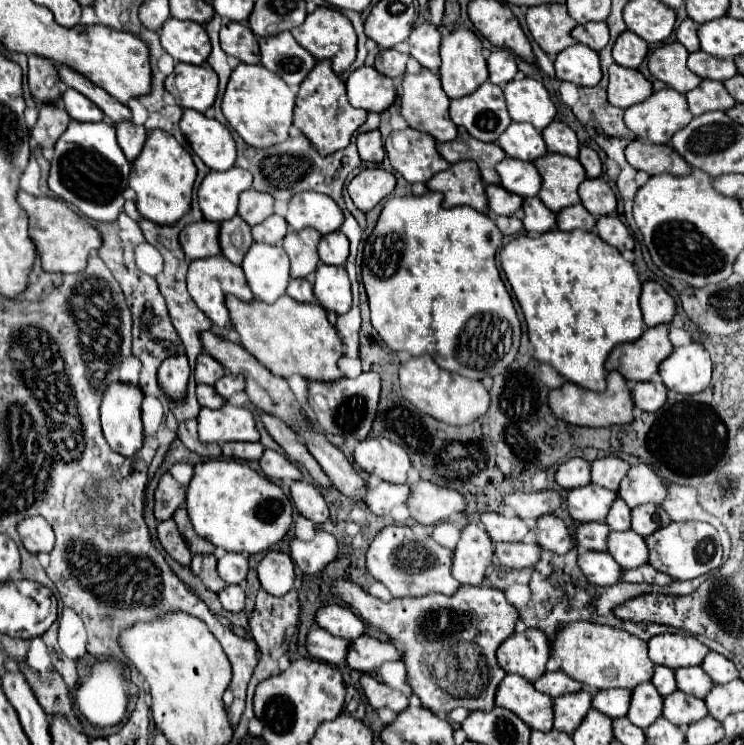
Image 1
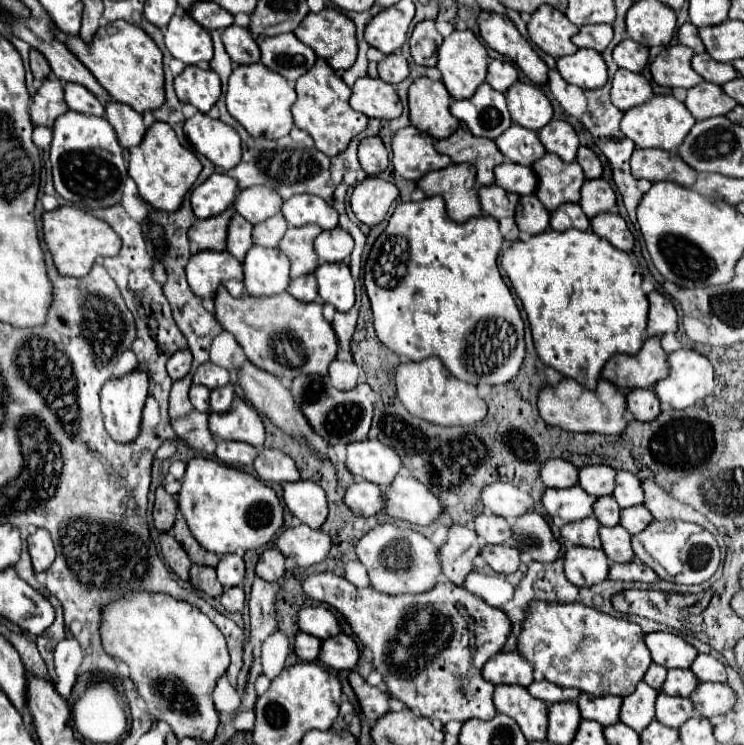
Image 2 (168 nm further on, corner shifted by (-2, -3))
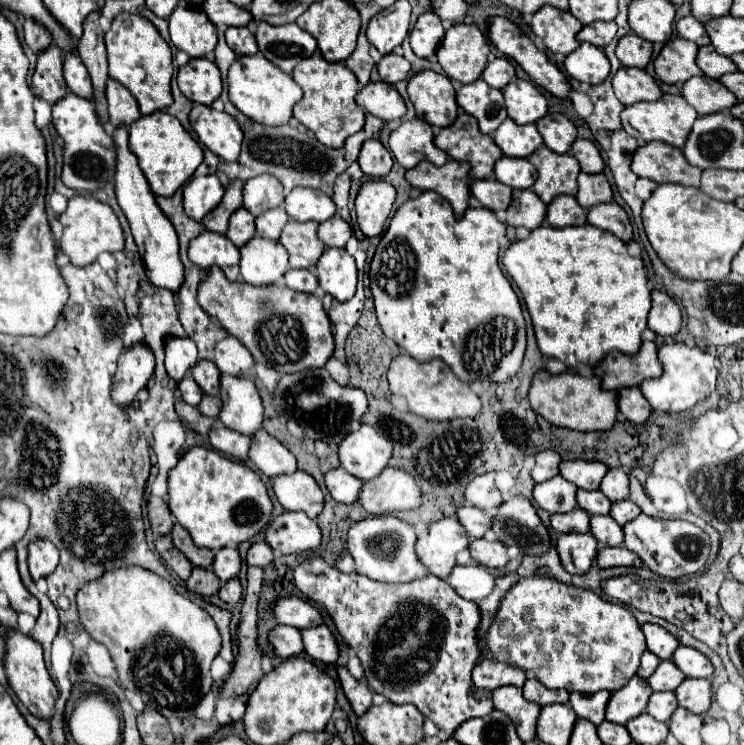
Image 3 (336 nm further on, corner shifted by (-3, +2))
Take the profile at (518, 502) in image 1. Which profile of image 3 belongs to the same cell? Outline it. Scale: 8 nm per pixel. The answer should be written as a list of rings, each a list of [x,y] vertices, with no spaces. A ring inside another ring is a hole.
[[[487,472],[487,474],[481,474],[481,476],[473,478],[473,480],[469,482],[469,486],[465,488],[463,496],[465,496],[467,502],[471,502],[473,506],[483,508],[483,510],[495,508],[495,506],[499,506],[499,504],[503,502],[499,490],[495,488],[493,472]]]

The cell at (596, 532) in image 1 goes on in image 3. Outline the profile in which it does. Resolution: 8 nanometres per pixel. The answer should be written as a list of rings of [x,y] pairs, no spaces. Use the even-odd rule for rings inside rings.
[[[581,508],[565,514],[551,514],[551,528],[559,534],[567,532],[589,532],[589,514]]]

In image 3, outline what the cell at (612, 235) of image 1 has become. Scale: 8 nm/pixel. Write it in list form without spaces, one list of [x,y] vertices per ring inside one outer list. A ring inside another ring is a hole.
[[[605,202],[605,204],[597,204],[589,208],[587,222],[591,226],[597,226],[601,230],[615,234],[623,242],[629,242],[633,238],[633,230],[631,230],[627,212],[617,202]]]

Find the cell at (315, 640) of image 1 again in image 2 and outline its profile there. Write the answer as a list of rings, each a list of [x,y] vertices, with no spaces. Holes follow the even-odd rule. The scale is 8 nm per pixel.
[[[300,631],[296,635],[296,647],[294,647],[294,651],[304,661],[318,661],[318,657],[320,657],[320,645],[322,645],[322,639],[312,637],[312,635]]]

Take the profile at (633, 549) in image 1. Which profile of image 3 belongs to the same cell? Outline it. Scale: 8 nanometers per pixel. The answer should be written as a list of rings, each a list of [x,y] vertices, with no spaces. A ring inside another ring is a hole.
[[[591,516],[591,534],[597,538],[599,546],[621,546],[623,528],[611,516]]]

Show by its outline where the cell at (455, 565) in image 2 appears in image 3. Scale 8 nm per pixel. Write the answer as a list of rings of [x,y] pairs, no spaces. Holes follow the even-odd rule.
[[[443,518],[431,522],[427,532],[417,536],[415,552],[433,576],[447,580],[451,568],[455,566],[457,552],[465,550],[469,542],[469,534],[455,518]]]

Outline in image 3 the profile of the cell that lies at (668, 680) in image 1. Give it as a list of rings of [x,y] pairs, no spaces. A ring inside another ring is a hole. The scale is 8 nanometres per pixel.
[[[643,652],[643,656],[641,656],[641,666],[639,666],[639,670],[637,670],[637,676],[641,676],[641,678],[649,678],[653,672],[655,672],[655,668],[659,666],[659,662],[661,660],[657,660],[657,656],[653,656],[651,652]]]

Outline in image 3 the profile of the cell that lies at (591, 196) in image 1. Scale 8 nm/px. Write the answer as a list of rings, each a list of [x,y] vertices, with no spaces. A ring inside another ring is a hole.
[[[581,172],[577,182],[579,182],[577,202],[585,210],[595,206],[595,204],[609,202],[613,198],[613,190],[611,190],[605,174],[585,174],[585,172]]]

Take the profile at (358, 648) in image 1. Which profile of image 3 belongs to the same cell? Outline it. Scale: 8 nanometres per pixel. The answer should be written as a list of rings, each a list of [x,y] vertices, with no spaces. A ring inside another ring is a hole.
[[[325,624],[317,628],[301,630],[301,638],[303,638],[305,654],[309,654],[313,660],[319,660],[323,664],[333,664],[337,660],[339,656],[337,642]]]

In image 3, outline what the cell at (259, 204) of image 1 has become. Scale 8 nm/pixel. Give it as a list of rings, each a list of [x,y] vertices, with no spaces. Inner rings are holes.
[[[255,176],[245,182],[243,188],[243,206],[253,214],[259,216],[265,210],[281,206],[285,200],[285,188],[275,176]]]

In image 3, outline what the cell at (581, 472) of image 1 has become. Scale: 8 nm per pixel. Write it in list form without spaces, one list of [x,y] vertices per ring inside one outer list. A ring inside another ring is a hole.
[[[553,450],[539,452],[535,456],[535,468],[531,470],[531,478],[535,482],[545,482],[559,474],[559,464],[561,464],[561,456],[557,452]]]

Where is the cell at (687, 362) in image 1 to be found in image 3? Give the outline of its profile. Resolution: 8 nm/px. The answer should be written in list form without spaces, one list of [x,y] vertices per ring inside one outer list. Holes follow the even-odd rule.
[[[673,342],[659,348],[659,362],[663,366],[663,376],[643,380],[639,386],[653,410],[683,412],[693,408],[697,402],[705,400],[715,390],[717,368],[715,358],[709,352],[703,352],[697,346],[687,346],[683,342]]]

